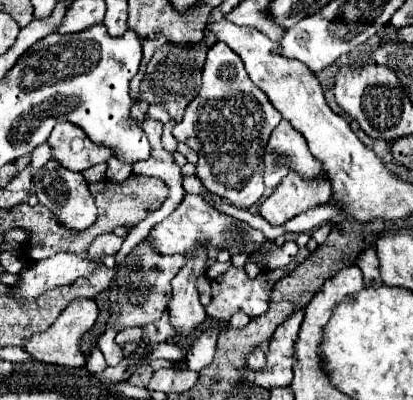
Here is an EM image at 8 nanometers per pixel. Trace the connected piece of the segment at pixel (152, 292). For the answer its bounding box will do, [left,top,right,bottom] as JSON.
[107,241,185,331]

